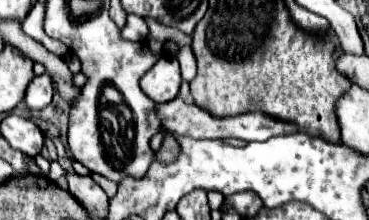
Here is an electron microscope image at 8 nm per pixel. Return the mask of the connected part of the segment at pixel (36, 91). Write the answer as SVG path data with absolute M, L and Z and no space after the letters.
M44 73L44 75L32 79L32 83L28 85L24 103L28 105L28 109L44 109L46 105L50 105L52 93L54 93L52 79L48 73Z

